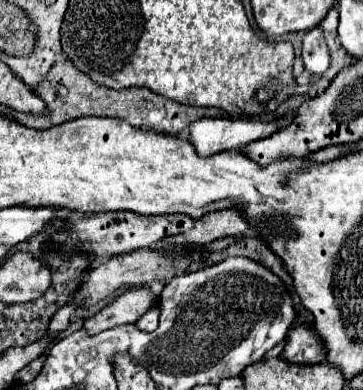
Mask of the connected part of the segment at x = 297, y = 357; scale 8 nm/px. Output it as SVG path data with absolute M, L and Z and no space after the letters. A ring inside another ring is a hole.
M298 325L298 327L294 327L294 329L286 335L286 339L284 339L284 351L282 351L280 359L288 361L288 363L296 363L296 365L314 363L314 361L308 361L308 359L304 357L304 351L306 351L308 347L312 347L312 345L318 345L318 343L320 343L320 339L318 339L318 337L314 339L312 329L304 327L304 325Z

